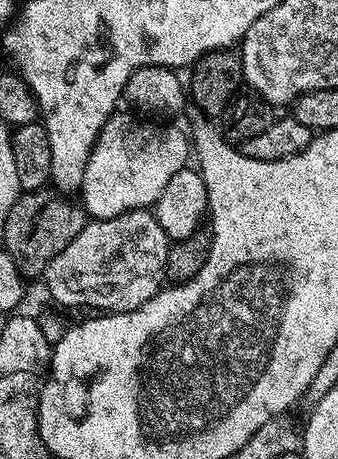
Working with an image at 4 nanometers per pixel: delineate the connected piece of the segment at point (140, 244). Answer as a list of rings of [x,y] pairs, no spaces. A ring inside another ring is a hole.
[[[152,210],[128,211],[110,219],[93,219],[86,222],[79,237],[75,237],[67,249],[45,266],[43,282],[50,297],[65,307],[97,307],[93,309],[101,313],[139,309],[139,305],[151,301],[166,282],[165,266],[170,246],[171,240]]]

